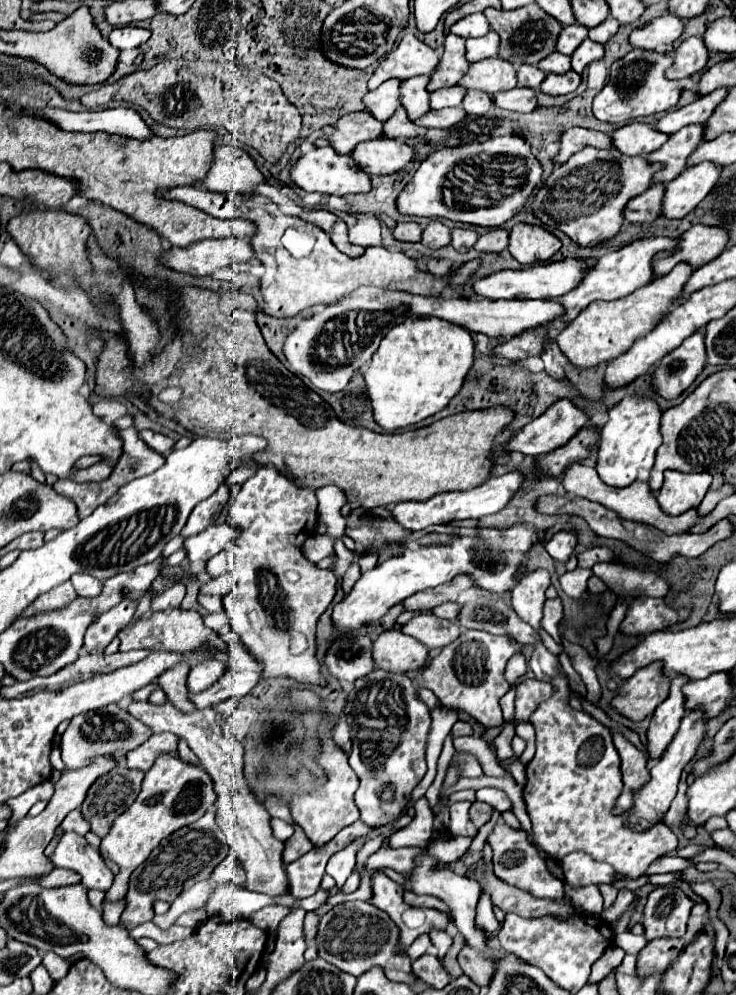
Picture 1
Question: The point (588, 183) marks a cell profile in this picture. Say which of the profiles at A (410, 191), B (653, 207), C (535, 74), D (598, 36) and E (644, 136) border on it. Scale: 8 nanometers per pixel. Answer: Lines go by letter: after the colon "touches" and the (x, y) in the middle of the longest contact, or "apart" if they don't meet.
A: touches (534, 191)
B: touches (629, 200)
C: apart
D: apart
E: touches (626, 154)

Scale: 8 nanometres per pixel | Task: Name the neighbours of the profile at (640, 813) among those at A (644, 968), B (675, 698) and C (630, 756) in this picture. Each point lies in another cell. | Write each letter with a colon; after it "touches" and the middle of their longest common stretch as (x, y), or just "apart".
A: apart
B: touches (673, 736)
C: touches (647, 780)

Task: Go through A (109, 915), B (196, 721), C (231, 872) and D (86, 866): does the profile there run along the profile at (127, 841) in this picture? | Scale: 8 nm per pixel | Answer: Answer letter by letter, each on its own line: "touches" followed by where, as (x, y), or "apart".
A: touches (116, 900)
B: touches (210, 780)
C: apart
D: touches (111, 884)

